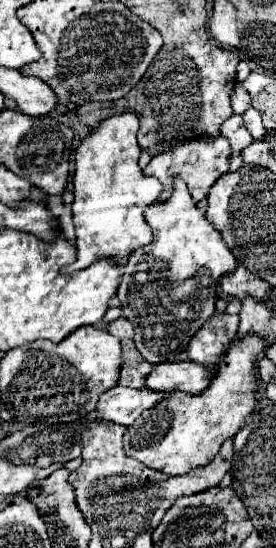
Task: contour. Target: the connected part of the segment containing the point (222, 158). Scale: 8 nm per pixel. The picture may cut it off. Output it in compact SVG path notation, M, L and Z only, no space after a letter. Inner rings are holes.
M216 136L214 140L210 140L210 138L188 140L188 142L182 142L180 146L176 146L172 152L164 152L164 154L158 154L156 158L152 158L150 164L144 168L144 174L156 176L164 184L164 192L162 192L160 200L168 200L172 196L172 190L174 190L172 178L178 176L186 182L186 186L192 194L192 200L200 202L208 196L208 190L214 186L214 182L228 172L228 164L230 164L228 154L230 154L230 146L228 146L228 142L224 142L222 136Z

